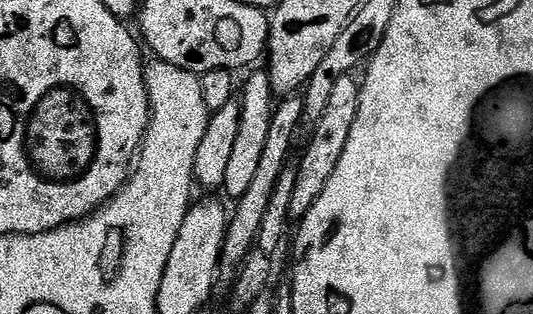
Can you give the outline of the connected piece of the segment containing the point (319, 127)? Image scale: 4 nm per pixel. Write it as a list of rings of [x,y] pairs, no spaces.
[[[353,75],[339,78],[332,90],[332,99],[324,110],[324,115],[313,125],[314,137],[306,146],[306,150],[298,160],[298,177],[296,190],[292,190],[291,221],[301,221],[303,216],[312,210],[316,198],[324,194],[324,186],[328,186],[328,178],[332,178],[332,170],[340,163],[340,154],[344,154],[344,146],[348,143],[348,134],[352,134],[352,122],[356,122],[356,110],[360,110],[360,94],[362,85]]]

